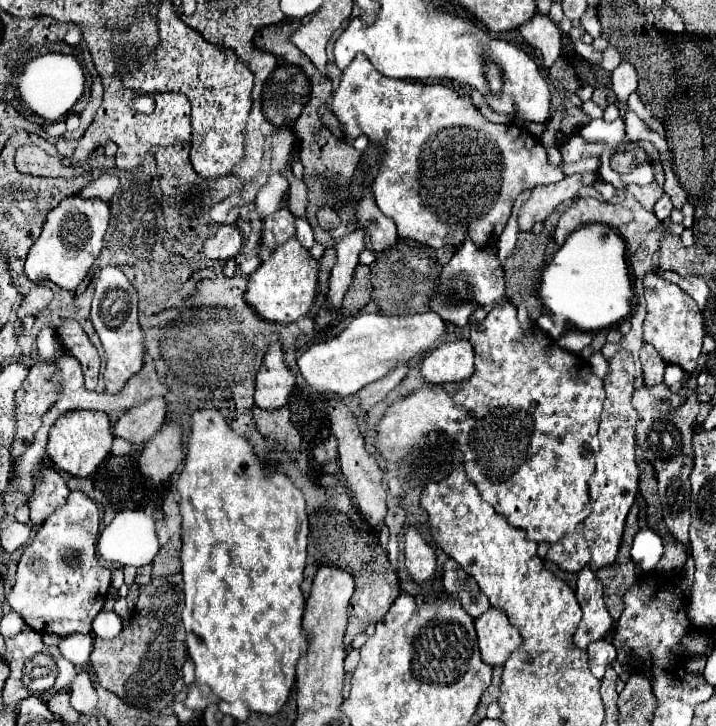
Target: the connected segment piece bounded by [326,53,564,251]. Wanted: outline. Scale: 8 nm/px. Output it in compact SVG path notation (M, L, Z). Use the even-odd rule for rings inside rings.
M358 53L344 69L342 81L326 105L342 123L346 139L366 135L370 143L378 143L382 155L378 173L370 185L376 205L384 215L394 219L402 239L414 239L432 249L456 251L466 235L470 235L478 247L490 247L506 227L512 205L522 191L556 183L564 177L564 173L546 159L544 145L528 129L514 123L490 123L472 105L468 95L458 95L452 87L384 77L364 53Z

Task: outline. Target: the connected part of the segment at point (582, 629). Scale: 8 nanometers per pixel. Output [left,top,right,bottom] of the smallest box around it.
[574,565,614,649]

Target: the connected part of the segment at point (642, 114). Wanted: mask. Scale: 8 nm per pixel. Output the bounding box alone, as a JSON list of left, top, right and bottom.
[628,92,666,137]

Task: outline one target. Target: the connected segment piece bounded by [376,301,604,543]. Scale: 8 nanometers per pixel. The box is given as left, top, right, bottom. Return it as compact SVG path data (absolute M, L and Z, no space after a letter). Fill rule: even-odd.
M498 303L488 315L486 319L474 323L470 327L470 343L476 351L476 371L474 375L468 379L468 381L462 381L460 383L446 383L446 385L432 385L432 387L426 387L426 389L420 389L404 399L398 399L396 403L392 403L388 409L386 409L386 415L384 419L380 421L378 425L378 437L376 437L376 447L380 449L380 453L386 457L386 459L392 459L392 461L398 461L402 457L406 457L406 453L414 447L414 443L424 437L426 433L440 432L448 433L452 435L460 449L464 451L464 469L466 469L466 475L468 479L478 487L480 495L484 501L488 501L498 513L506 515L508 523L514 525L514 527L520 527L528 533L528 537L536 543L542 543L542 541L548 541L548 543L554 543L558 541L564 533L572 531L576 527L578 521L584 521L592 507L590 507L590 497L588 497L588 479L590 475L594 473L594 455L598 451L598 423L600 423L600 413L602 413L602 403L604 403L604 383L602 379L598 379L592 369L590 369L590 363L580 357L580 355L574 355L566 349L560 349L560 345L548 335L544 333L540 327L522 327L518 317L516 317L516 307L510 305L510 303Z

